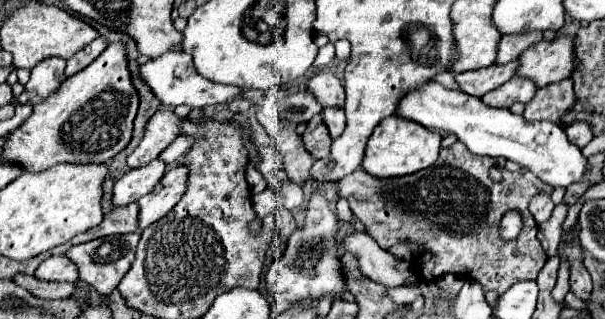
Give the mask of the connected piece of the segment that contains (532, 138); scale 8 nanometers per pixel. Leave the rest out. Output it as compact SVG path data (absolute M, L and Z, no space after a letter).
M429 81L419 89L411 89L405 97L401 97L395 115L407 121L415 121L427 129L457 135L457 139L465 143L467 149L475 155L501 155L505 159L517 161L551 187L567 187L579 181L587 169L587 159L573 143L567 141L563 127L557 123L525 121L521 115L513 115L509 109L487 107L481 103L481 99L469 97L461 91L445 89L435 81Z

